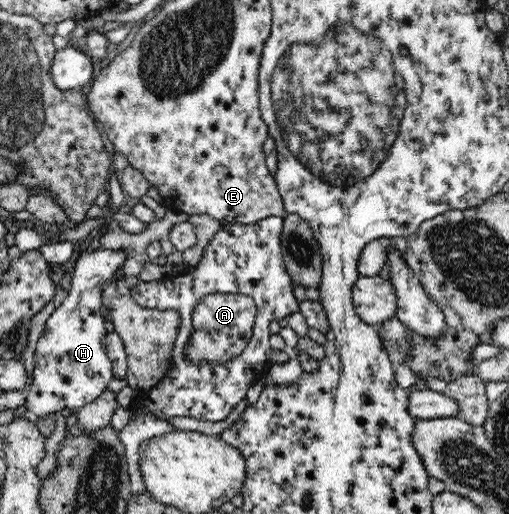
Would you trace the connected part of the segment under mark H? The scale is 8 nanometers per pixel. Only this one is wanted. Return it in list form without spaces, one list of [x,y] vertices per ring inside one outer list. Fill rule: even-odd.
[[[102,248],[90,250],[78,258],[69,294],[48,318],[46,329],[37,342],[32,377],[23,404],[25,417],[31,422],[37,423],[44,416],[54,415],[64,408],[77,411],[86,403],[95,401],[110,384],[114,376],[104,346],[104,337],[108,333],[105,318],[100,314],[103,284],[120,274],[127,258],[124,253]]]

